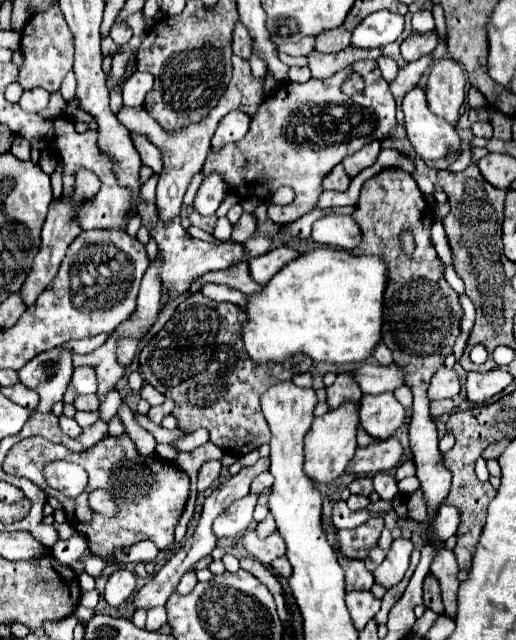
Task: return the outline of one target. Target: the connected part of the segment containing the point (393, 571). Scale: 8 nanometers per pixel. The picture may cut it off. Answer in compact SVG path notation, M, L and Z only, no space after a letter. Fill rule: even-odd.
M403 537L395 539L391 549L389 549L389 553L387 553L387 557L383 559L383 563L373 571L375 583L383 585L385 589L397 585L403 579L403 575L405 575L405 571L409 567L411 551L413 551L413 543L411 541L407 541Z

